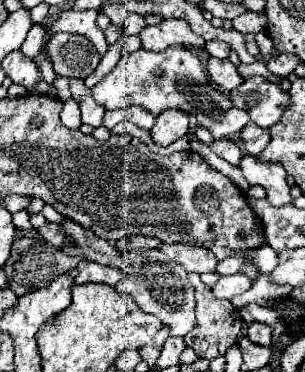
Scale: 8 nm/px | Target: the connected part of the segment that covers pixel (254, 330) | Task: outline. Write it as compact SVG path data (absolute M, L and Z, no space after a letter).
M254 321L248 327L248 339L256 345L262 345L262 347L272 347L272 333L274 333L274 329L266 323Z

